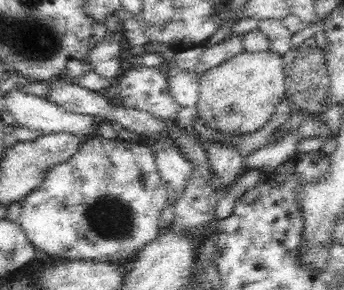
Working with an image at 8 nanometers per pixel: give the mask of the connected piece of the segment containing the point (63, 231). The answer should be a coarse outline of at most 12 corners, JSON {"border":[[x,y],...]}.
{"border":[[88,138],[21,200],[39,253],[112,265],[159,235],[148,145]]}

